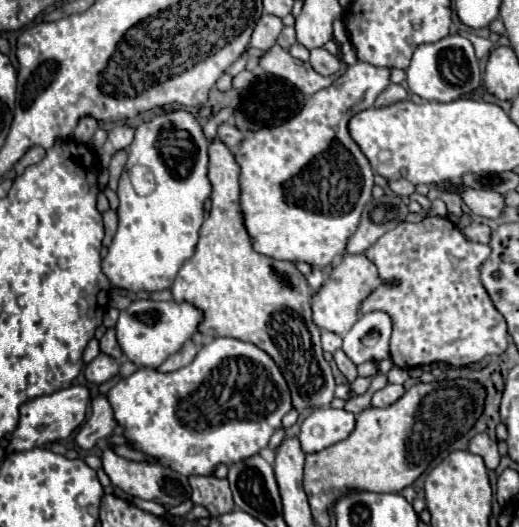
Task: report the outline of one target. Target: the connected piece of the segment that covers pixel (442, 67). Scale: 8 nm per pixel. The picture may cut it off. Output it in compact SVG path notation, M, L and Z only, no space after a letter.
M449 34L443 40L437 40L431 44L419 44L405 72L407 72L409 90L423 100L451 102L473 92L481 84L481 72L473 52L473 44L461 34Z

